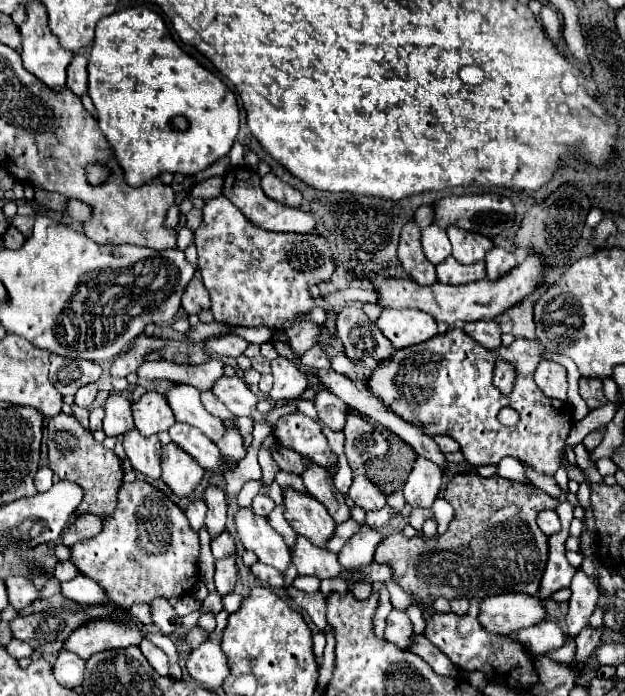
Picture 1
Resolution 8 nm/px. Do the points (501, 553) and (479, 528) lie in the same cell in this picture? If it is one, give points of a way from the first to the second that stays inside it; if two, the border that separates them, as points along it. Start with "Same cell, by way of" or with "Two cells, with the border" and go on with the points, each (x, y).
Same cell, by way of (489, 542)

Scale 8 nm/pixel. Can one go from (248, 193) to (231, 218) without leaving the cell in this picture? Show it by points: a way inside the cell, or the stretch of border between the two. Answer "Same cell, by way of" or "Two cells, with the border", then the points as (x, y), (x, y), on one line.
Two cells, with the border (221, 195), (227, 197), (243, 213), (247, 221), (261, 229), (265, 229), (265, 231), (273, 232), (274, 234), (315, 233)

